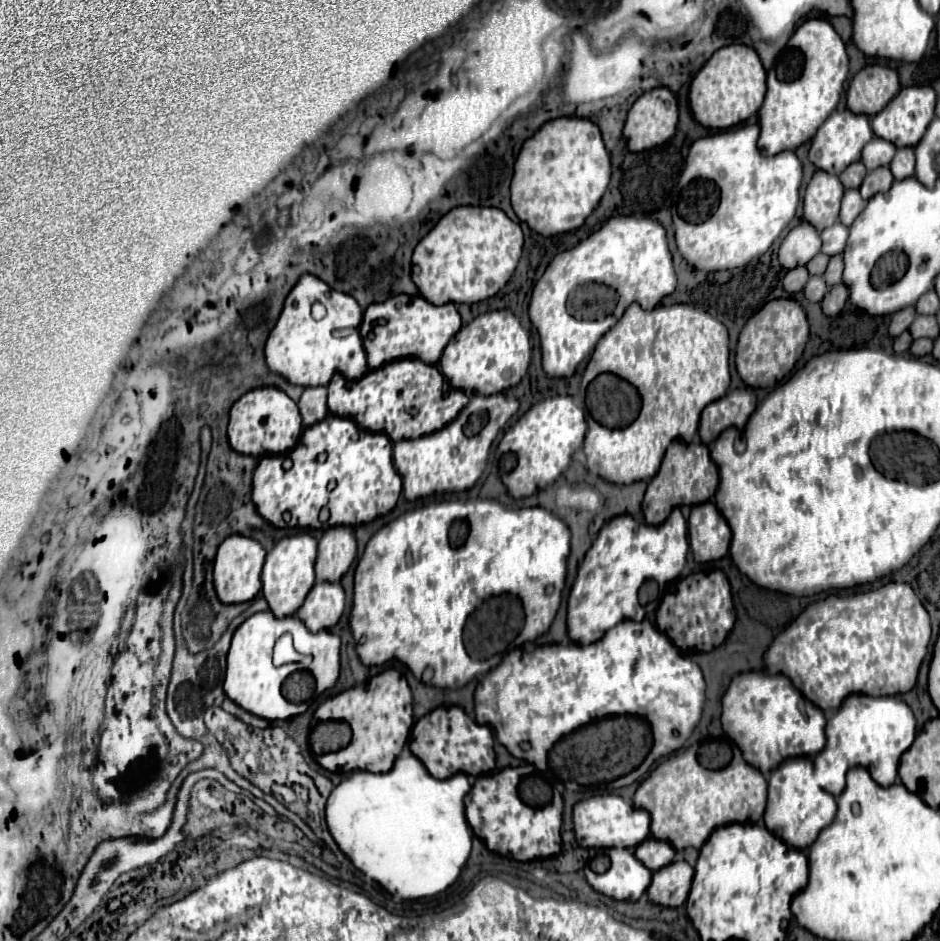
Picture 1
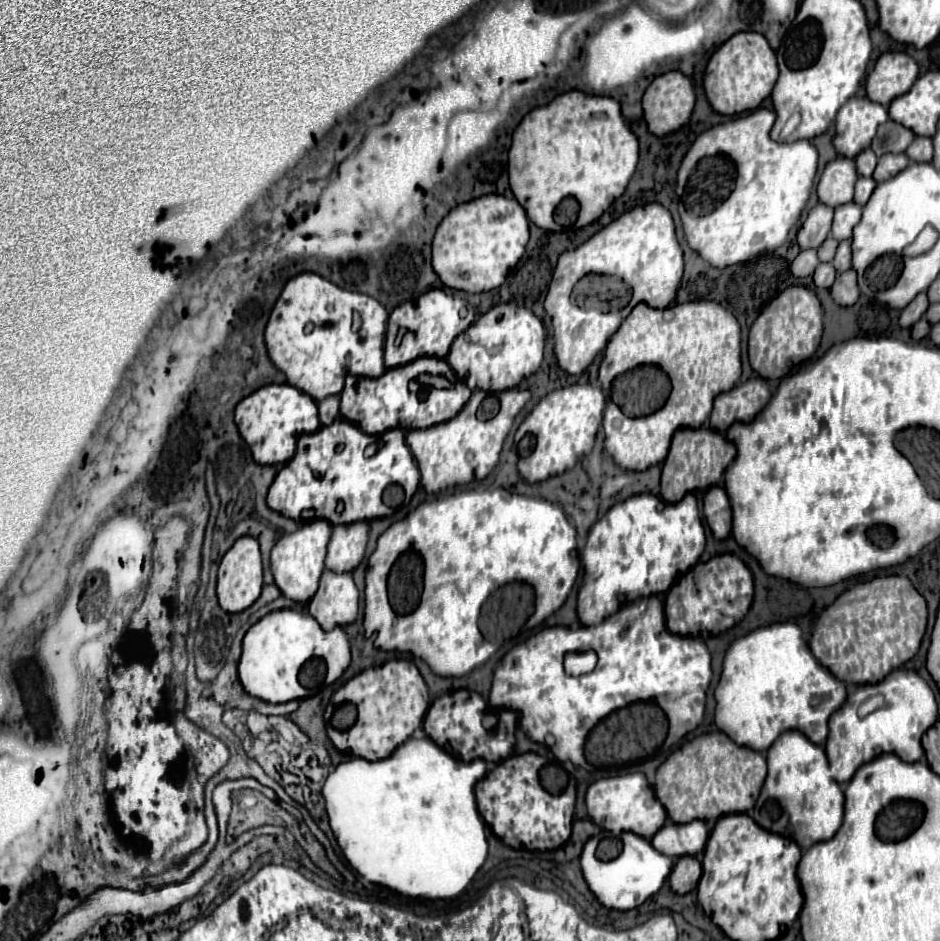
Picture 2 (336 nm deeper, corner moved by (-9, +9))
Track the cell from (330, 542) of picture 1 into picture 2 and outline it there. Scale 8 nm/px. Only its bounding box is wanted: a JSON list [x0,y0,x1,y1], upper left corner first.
[326,522,368,572]

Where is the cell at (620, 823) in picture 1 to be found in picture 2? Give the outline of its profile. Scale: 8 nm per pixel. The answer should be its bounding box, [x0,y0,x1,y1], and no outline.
[586,772,666,840]

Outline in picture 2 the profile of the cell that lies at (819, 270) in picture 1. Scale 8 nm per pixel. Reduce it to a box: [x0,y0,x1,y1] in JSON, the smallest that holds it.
[818,236,838,262]

